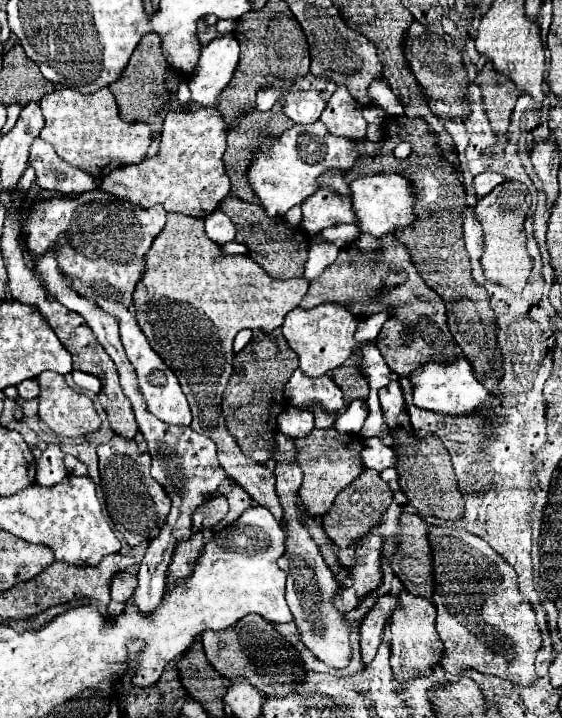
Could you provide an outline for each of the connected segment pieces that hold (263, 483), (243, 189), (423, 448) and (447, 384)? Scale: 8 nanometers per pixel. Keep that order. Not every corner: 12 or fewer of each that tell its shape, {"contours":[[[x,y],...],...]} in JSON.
{"contours":[[[168,213],[134,291],[192,429],[284,523],[274,473],[226,429],[240,329],[274,331],[310,281],[224,255]],[[280,103],[238,113],[224,153],[232,195],[256,203],[246,169],[258,145],[294,127]],[[406,429],[396,471],[420,515],[464,517],[464,499],[444,443]],[[468,359],[410,375],[414,405],[450,417],[488,409]]]}

